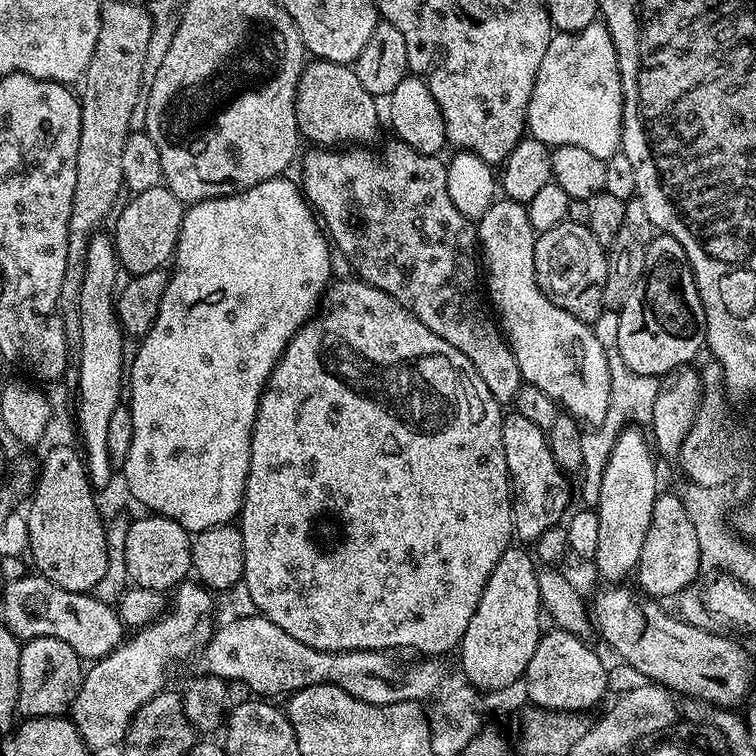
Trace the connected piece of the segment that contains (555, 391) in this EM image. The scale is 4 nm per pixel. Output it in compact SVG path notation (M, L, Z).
M500 198L493 202L490 210L478 221L478 248L482 253L483 267L484 264L488 267L486 288L487 291L488 288L492 291L499 327L518 362L520 379L523 383L538 386L538 390L550 394L550 398L581 425L603 425L612 397L607 349L602 346L602 342L598 342L591 323L574 318L574 314L562 310L562 306L553 302L538 286L534 270L536 237L537 233L533 232L530 226L527 207L507 198Z

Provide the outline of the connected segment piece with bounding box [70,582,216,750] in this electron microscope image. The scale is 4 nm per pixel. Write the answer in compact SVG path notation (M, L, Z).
M185 582L176 585L171 596L170 603L159 620L146 625L145 628L133 631L114 651L103 656L101 660L95 661L89 672L87 669L83 673L80 689L70 709L70 719L90 750L112 748L115 744L116 747L123 745L124 736L128 733L128 728L132 724L132 719L138 714L138 710L142 710L142 706L146 706L146 702L150 702L150 698L165 691L167 684L164 683L168 680L168 671L179 660L188 660L192 655L193 659L207 646L214 631L212 615L216 612L216 604L212 601L213 593L199 582Z

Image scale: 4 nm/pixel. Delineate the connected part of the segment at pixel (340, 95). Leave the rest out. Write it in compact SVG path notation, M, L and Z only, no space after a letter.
M309 59L305 63L300 81L296 87L296 117L300 127L300 135L305 141L313 140L316 146L364 146L380 132L380 120L382 124L382 112L376 109L377 97L372 96L358 82L358 74L355 67L330 62L329 60Z

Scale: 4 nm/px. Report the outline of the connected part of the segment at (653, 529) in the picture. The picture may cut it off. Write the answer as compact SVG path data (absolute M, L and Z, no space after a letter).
M675 491L663 492L657 495L654 502L650 530L646 530L646 542L642 542L642 554L634 576L640 579L638 588L641 593L652 598L675 598L683 588L697 583L701 575L700 552L697 531L682 502Z

